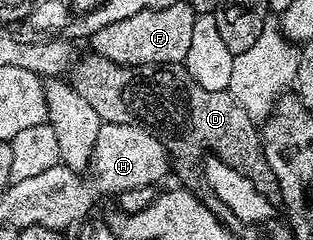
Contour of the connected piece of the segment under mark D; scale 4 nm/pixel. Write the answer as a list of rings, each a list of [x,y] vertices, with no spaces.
[[[86,53],[78,58],[68,75],[70,86],[76,89],[76,93],[80,93],[80,97],[84,97],[84,101],[88,101],[88,105],[92,105],[92,109],[96,109],[103,123],[140,125],[152,132],[160,145],[164,145],[167,155],[170,156],[173,174],[178,174],[178,179],[182,182],[179,184],[185,190],[197,196],[210,195],[209,202],[218,203],[217,210],[223,216],[258,215],[258,219],[274,219],[274,211],[270,211],[270,207],[266,207],[266,203],[258,199],[259,190],[254,187],[274,187],[277,183],[276,173],[272,173],[264,157],[259,128],[248,125],[244,109],[229,91],[209,91],[196,85],[196,81],[182,65],[121,67],[116,65],[116,61],[108,61],[108,57],[93,53]]]

